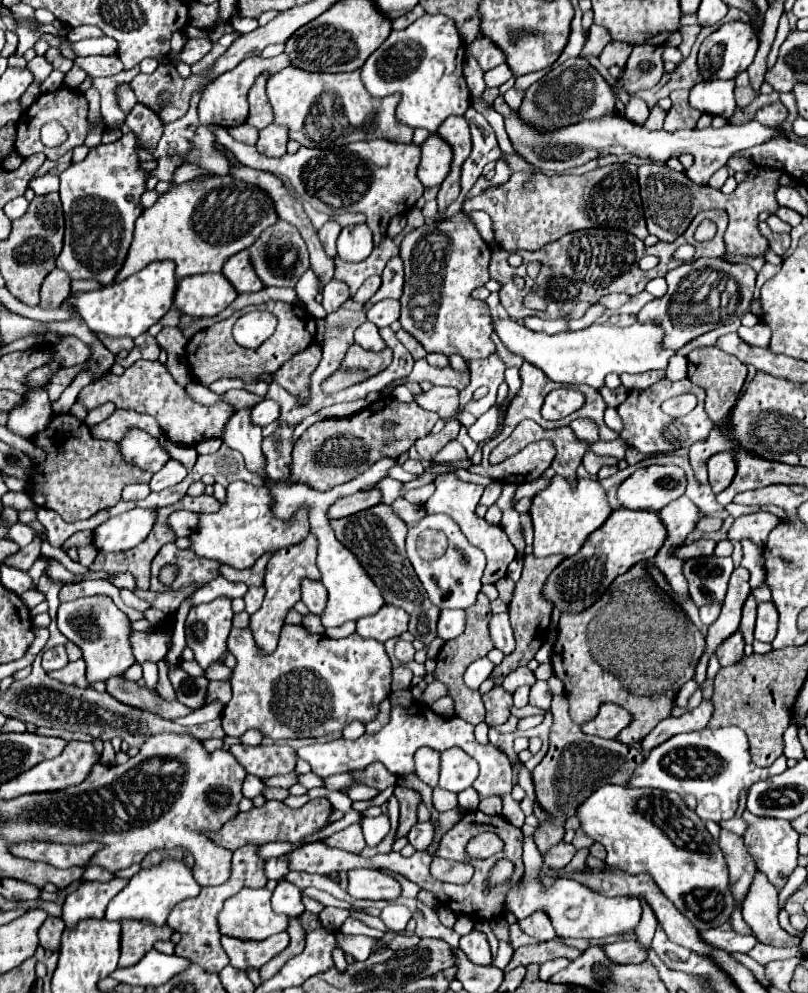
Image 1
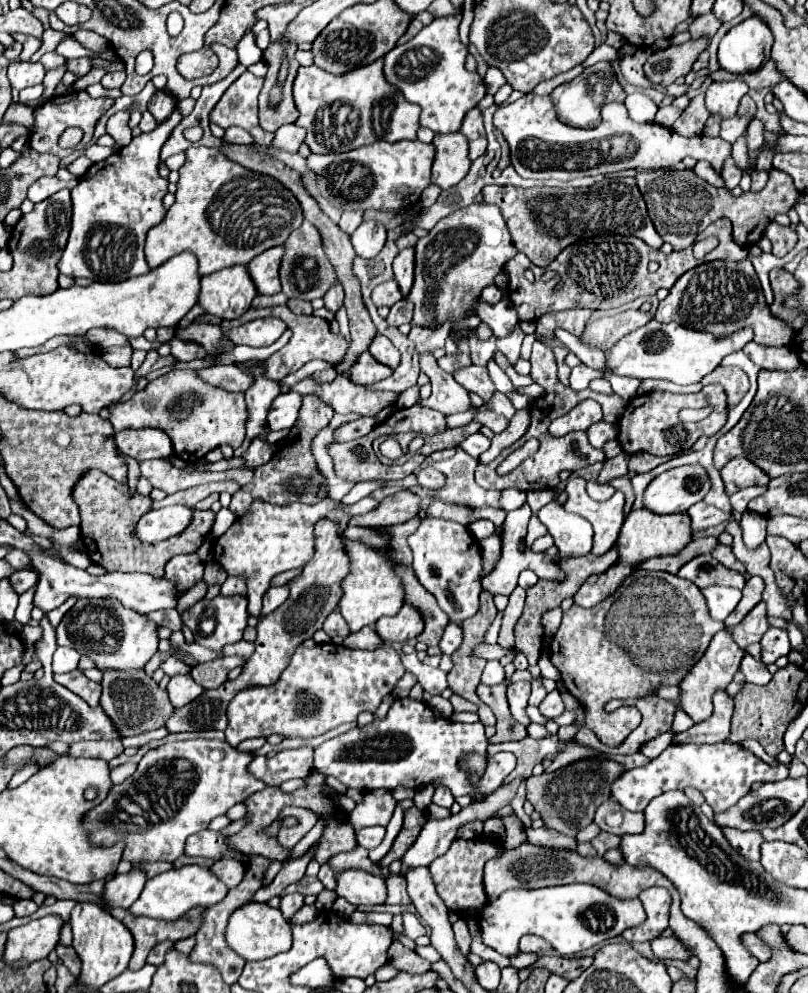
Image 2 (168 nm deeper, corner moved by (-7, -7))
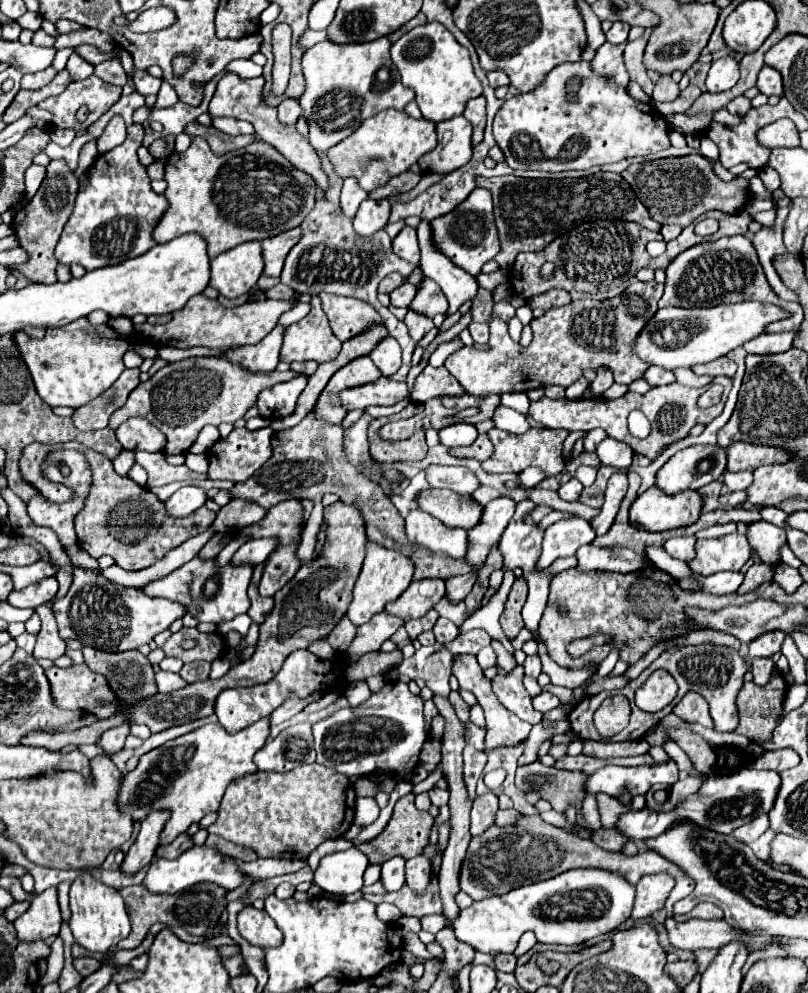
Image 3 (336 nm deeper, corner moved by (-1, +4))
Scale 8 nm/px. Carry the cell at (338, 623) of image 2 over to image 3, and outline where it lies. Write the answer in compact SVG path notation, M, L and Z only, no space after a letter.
M343 617L337 625L335 625L335 629L329 633L329 637L327 637L327 641L331 643L331 647L335 649L335 651L347 651L349 649L349 645L351 645L351 641L355 639L355 633L357 633L357 627L349 621L349 617Z

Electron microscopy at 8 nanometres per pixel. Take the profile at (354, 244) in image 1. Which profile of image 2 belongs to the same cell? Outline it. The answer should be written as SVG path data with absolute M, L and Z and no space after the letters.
M363 222L353 234L351 234L351 242L353 242L353 250L357 256L361 258L375 258L381 248L385 246L385 226L379 222Z

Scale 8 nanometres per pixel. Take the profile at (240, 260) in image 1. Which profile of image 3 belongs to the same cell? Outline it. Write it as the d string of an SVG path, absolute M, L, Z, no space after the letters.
M295 227L295 229L289 229L289 231L277 235L277 237L269 237L265 241L261 241L263 259L265 259L265 271L263 271L265 275L269 275L269 277L281 275L285 257L289 253L289 249L293 249L293 245L301 239L301 233L303 233L303 229Z

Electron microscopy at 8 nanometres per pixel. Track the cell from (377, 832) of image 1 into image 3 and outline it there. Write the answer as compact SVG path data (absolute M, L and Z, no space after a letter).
M357 797L357 805L355 805L355 823L357 823L359 827L371 825L377 817L379 817L377 801L371 799L371 797Z

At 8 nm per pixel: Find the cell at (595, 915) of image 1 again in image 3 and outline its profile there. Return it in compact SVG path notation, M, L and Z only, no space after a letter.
M573 869L553 879L513 889L501 897L495 895L485 901L475 901L471 907L461 909L453 921L441 913L423 917L421 925L433 935L443 927L453 927L455 937L461 943L495 957L499 953L513 953L525 931L533 931L537 941L547 945L585 943L627 921L633 911L633 901L635 887L619 873L605 869Z

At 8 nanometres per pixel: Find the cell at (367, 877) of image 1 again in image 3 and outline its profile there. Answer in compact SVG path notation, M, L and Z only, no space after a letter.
M355 847L339 853L325 855L313 875L313 885L331 895L349 895L363 887L363 873L367 869L367 857Z

